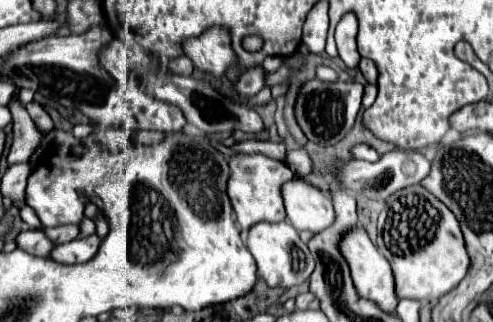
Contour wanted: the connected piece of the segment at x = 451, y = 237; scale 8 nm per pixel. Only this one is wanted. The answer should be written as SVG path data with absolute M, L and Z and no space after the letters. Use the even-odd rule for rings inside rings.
M412 185L396 191L388 203L404 203L404 209L390 211L390 217L382 229L384 249L380 251L392 265L398 299L408 297L428 303L438 301L464 279L470 267L470 257L458 219L422 185ZM406 203L410 205L406 207Z

